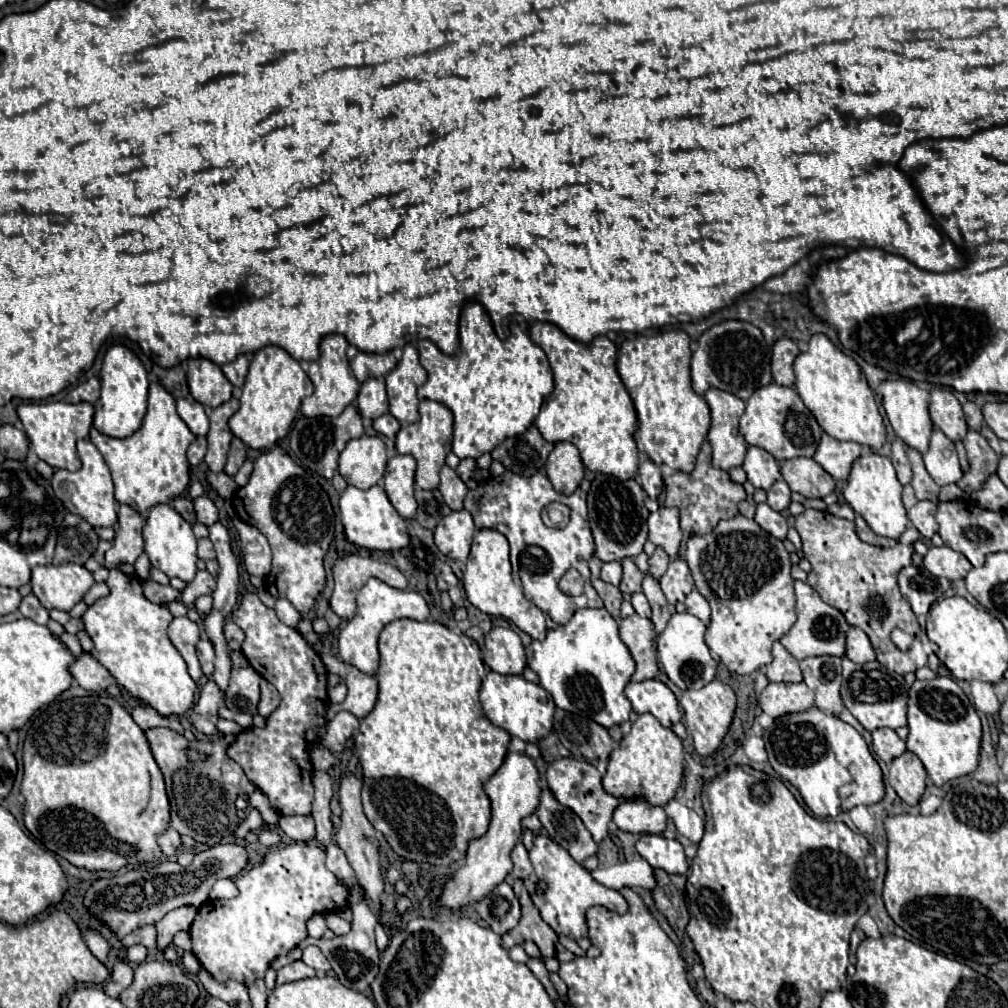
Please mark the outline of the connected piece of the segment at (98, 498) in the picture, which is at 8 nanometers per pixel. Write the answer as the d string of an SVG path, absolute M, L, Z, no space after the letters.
M79 440L77 446L85 446L85 454L81 452L81 468L77 472L67 472L67 470L55 470L53 478L51 478L51 486L55 496L59 496L59 500L63 502L63 506L77 514L83 516L83 520L87 520L93 528L101 528L101 526L113 526L117 522L117 510L115 510L115 498L113 498L113 482L111 482L111 474L109 468L103 460L103 456L99 454L99 450L93 446L91 440Z

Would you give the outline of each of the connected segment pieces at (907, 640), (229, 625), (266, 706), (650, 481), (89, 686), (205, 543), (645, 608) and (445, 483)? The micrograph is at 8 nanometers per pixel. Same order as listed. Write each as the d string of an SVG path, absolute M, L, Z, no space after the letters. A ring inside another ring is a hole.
M895 629L891 633L891 640L900 650L908 650L912 644L912 638L900 629Z
M227 620L225 622L223 632L225 632L225 638L227 638L227 646L231 650L241 650L241 642L243 642L245 634L243 634L243 630L233 620Z
M261 678L261 700L259 700L259 714L263 716L263 718L267 718L275 708L277 708L277 696L279 696L279 692L277 692L277 688L271 684L271 682L267 682L265 678Z
M645 460L639 464L639 482L643 486L643 490L649 494L649 498L657 500L657 496L663 490L663 478L661 478L661 470L657 464L653 464L651 460Z
M89 652L77 656L77 660L69 666L69 672L79 686L89 692L103 692L107 686L115 684L115 678L109 674L109 670Z
M201 538L201 540L199 540L199 552L197 552L197 554L199 554L199 558L205 560L205 562L215 558L215 550L213 550L213 544L211 544L209 538Z
M643 592L633 594L631 604L633 604L633 608L635 608L635 612L637 612L639 616L643 616L643 618L651 618L651 608L649 608L649 602L647 602L647 598L645 598Z
M449 466L441 468L441 484L439 484L439 492L443 494L445 504L451 510L463 510L463 498L467 494L467 486L463 484L463 480L455 474L455 470L451 470Z

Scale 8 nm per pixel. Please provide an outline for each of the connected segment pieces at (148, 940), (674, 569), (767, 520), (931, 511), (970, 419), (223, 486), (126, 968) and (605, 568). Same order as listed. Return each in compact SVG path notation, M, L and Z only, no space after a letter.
M141 926L137 928L135 932L127 934L123 940L121 940L123 948L131 948L135 944L143 944L145 948L153 950L155 948L155 926Z
M679 558L669 562L669 568L659 578L659 584L661 584L661 590L663 590L665 598L671 604L683 602L685 596L695 588L693 578L691 578L691 572L687 568L687 562L685 560L679 560Z
M759 504L757 506L755 522L763 530L767 530L769 534L773 534L775 538L779 538L779 540L785 540L787 538L787 522L785 522L785 518L779 512L771 510L767 504Z
M921 500L921 502L917 502L913 508L907 510L907 516L909 516L911 524L919 530L921 536L931 538L931 536L937 532L935 512L937 512L937 504L935 504L935 502Z
M965 402L963 404L963 412L965 412L965 418L967 418L967 426L975 428L975 432L979 432L981 424L983 424L981 408L977 408L973 402Z
M207 472L207 480L209 480L209 484L217 490L217 494L221 496L221 498L231 498L233 494L235 494L235 490L237 490L237 484L233 482L233 478L231 476L227 476L225 472L219 472L219 474L215 474L215 472Z
M117 962L111 970L109 980L105 982L105 992L111 998L119 998L119 994L133 982L133 968L127 962Z
M609 562L609 564L603 564L601 566L601 578L605 582L611 582L611 584L619 586L621 574L623 574L623 570L621 570L621 564L619 562Z

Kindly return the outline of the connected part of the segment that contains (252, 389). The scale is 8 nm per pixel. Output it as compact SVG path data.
M265 346L255 352L241 394L241 408L229 418L231 432L255 450L271 448L287 436L301 400L311 396L313 384L297 360L279 346Z

